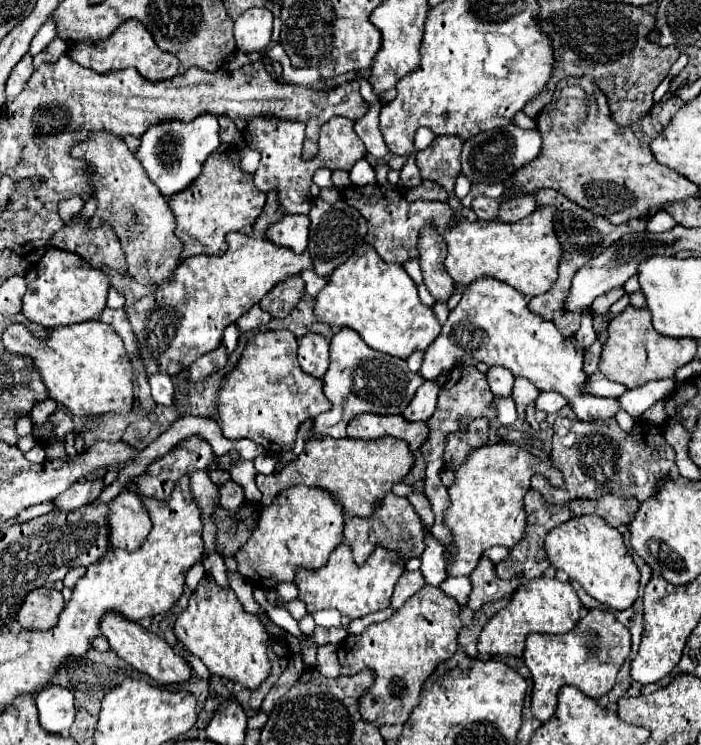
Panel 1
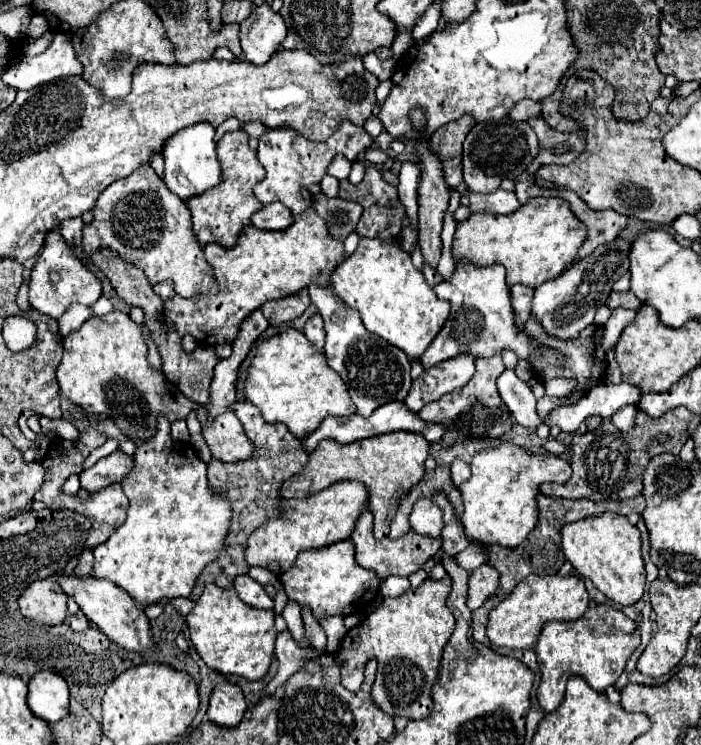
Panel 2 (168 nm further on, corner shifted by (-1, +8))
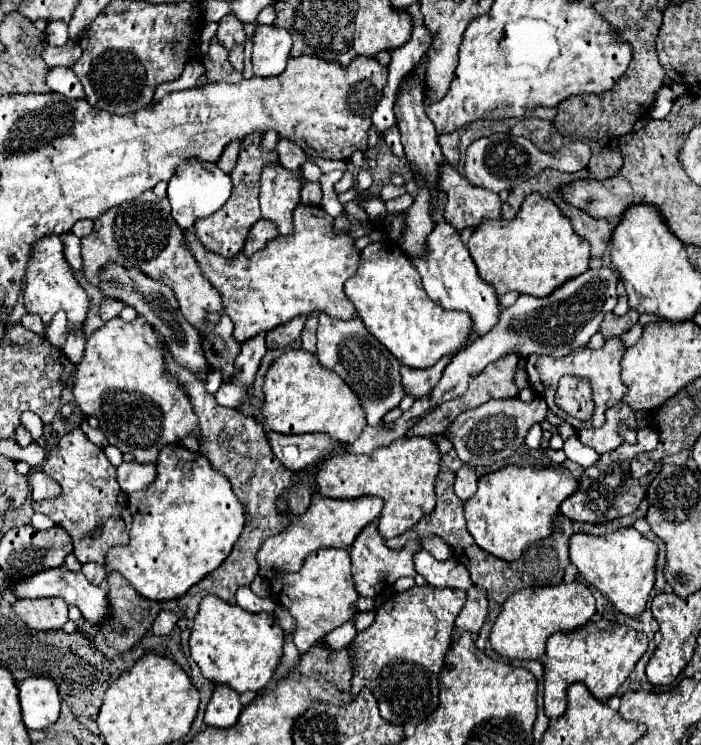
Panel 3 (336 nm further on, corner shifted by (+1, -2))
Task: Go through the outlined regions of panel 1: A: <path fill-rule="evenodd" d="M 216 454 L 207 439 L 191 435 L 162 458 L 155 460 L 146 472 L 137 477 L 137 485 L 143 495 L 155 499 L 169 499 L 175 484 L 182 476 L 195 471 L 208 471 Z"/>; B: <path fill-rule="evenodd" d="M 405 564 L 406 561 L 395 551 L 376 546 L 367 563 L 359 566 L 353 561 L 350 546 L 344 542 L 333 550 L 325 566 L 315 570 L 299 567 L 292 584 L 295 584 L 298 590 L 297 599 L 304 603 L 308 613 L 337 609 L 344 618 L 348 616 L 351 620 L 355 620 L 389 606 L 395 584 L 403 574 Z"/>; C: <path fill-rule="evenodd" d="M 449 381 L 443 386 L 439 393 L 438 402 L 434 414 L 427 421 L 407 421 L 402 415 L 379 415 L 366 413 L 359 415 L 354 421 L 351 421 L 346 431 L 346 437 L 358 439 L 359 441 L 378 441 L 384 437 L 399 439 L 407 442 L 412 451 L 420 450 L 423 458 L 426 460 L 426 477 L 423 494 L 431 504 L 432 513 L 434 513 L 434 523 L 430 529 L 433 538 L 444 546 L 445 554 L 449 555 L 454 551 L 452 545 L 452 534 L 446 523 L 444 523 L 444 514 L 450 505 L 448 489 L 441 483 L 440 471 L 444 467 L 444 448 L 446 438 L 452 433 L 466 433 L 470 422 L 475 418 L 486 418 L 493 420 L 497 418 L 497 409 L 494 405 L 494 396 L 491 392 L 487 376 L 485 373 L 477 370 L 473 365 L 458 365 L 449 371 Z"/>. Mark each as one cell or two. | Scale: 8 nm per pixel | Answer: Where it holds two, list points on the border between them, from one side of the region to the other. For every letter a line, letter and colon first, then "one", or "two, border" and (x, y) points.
A: one
B: one
C: two, border (426, 421), (428, 428), (427, 439), (420, 449)

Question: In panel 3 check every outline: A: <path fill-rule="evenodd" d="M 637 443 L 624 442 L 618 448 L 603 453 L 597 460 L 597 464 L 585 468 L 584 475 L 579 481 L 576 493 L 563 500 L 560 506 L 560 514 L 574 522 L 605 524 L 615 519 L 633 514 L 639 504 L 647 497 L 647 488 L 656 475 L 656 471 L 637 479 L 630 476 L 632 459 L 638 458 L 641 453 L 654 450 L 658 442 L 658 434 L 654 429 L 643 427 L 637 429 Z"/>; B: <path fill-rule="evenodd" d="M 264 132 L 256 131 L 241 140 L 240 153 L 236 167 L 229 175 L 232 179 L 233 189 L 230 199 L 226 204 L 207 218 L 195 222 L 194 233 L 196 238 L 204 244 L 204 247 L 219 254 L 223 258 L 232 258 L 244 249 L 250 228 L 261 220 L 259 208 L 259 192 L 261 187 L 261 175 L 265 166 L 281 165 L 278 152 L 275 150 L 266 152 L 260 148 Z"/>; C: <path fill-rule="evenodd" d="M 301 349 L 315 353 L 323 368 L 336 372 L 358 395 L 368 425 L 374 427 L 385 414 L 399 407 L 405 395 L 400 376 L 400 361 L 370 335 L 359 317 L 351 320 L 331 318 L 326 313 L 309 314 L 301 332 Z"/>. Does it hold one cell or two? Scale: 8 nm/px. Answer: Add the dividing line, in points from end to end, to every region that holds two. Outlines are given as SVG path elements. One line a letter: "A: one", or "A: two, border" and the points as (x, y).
A: one
B: one
C: two, border (318, 314), (315, 332), (315, 352)

